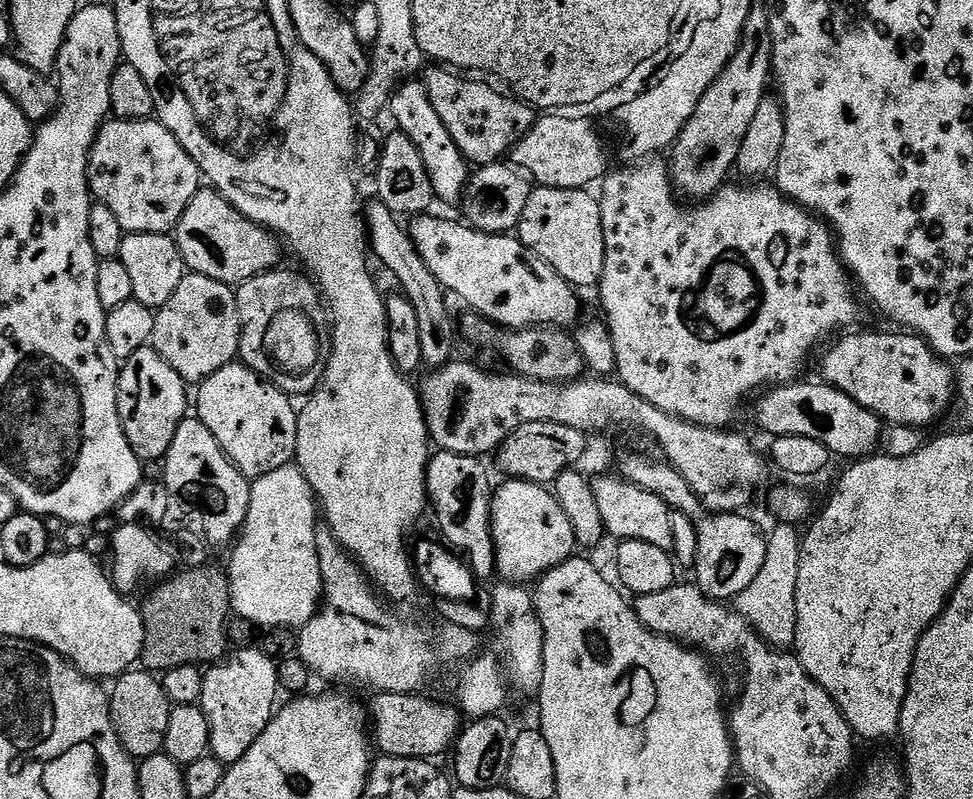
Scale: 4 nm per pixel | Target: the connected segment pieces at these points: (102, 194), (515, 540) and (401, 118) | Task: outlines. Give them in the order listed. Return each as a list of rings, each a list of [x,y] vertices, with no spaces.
[[[109,119],[96,140],[92,143],[92,153],[88,156],[88,187],[99,203],[114,210],[114,218],[124,227],[125,233],[163,232],[171,233],[179,222],[180,216],[190,206],[202,187],[202,173],[199,164],[186,154],[186,150],[170,134],[159,120],[118,120]]]
[[[508,478],[500,489],[495,489],[490,500],[490,527],[492,541],[496,544],[496,572],[504,575],[508,582],[524,582],[520,580],[532,580],[544,575],[544,573],[556,568],[561,562],[577,551],[578,545],[574,538],[574,530],[570,526],[570,520],[566,514],[562,514],[562,506],[556,501],[555,495],[543,484],[532,484],[528,480]]]
[[[412,78],[401,83],[392,93],[390,113],[400,123],[399,131],[417,147],[425,163],[426,174],[432,183],[435,199],[459,201],[464,194],[464,186],[468,183],[470,164],[460,152],[451,137],[449,130],[443,125],[442,119],[431,105],[427,90],[419,79]]]

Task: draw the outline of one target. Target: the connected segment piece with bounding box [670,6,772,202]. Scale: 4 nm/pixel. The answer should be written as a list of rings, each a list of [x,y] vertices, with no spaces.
[[[753,7],[744,23],[744,29],[740,35],[740,45],[737,46],[735,54],[730,62],[718,74],[718,78],[702,94],[702,100],[694,110],[690,122],[686,122],[680,136],[670,149],[670,175],[672,187],[681,197],[689,196],[689,201],[703,202],[715,192],[725,187],[728,175],[733,175],[738,158],[738,150],[742,150],[742,138],[746,138],[746,130],[750,130],[750,122],[762,101],[766,99],[767,88],[770,88],[770,77],[772,74],[772,41],[768,39],[768,14],[763,7]]]

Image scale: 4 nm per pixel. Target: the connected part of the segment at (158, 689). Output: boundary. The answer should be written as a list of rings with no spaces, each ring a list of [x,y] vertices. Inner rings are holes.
[[[129,670],[115,677],[112,688],[110,715],[112,728],[124,751],[133,758],[155,756],[164,747],[165,726],[170,711],[170,701],[161,681],[148,670]]]

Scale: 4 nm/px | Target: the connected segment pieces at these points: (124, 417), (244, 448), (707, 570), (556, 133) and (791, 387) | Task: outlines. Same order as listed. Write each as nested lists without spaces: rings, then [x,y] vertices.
[[[149,346],[134,350],[134,354],[130,354],[130,358],[123,361],[120,368],[120,381],[116,387],[116,405],[118,406],[118,418],[122,430],[126,434],[126,442],[130,442],[130,450],[134,450],[134,454],[142,462],[148,460],[163,461],[164,456],[170,448],[170,442],[174,440],[174,434],[180,421],[185,419],[187,410],[190,408],[190,396],[184,393],[186,382],[174,370],[174,366],[167,364],[165,360],[156,353],[156,349]]]
[[[233,362],[207,376],[199,385],[200,393],[194,396],[194,412],[214,434],[218,446],[249,481],[270,474],[282,466],[293,463],[296,454],[298,426],[297,409],[284,392],[263,380],[244,364]]]
[[[717,512],[705,517],[704,521],[696,524],[698,554],[694,565],[694,583],[705,596],[717,602],[728,602],[746,590],[754,578],[758,578],[758,570],[762,570],[762,562],[766,562],[768,542],[765,533],[760,533],[759,526],[748,514]]]
[[[547,114],[541,115],[532,128],[513,145],[510,160],[517,169],[527,173],[539,187],[562,190],[587,189],[592,186],[588,184],[595,185],[610,168],[604,162],[604,151],[600,146],[598,134],[588,123],[551,119]]]
[[[804,383],[777,384],[769,387],[759,397],[761,400],[756,404],[756,424],[762,431],[769,432],[769,437],[814,438],[814,442],[822,442],[822,446],[826,446],[826,450],[833,457],[863,458],[873,455],[881,447],[880,417],[858,406],[858,402],[842,394],[842,390],[838,390],[833,384]]]

